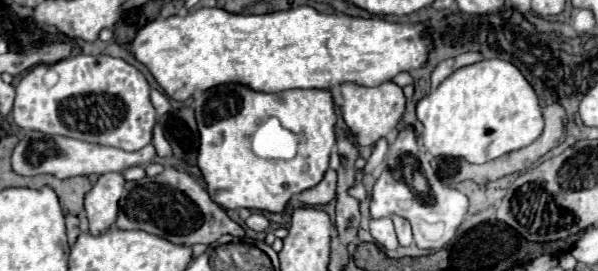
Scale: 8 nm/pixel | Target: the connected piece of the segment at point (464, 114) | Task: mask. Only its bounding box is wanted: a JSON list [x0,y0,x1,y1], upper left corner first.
[417,60,543,164]

